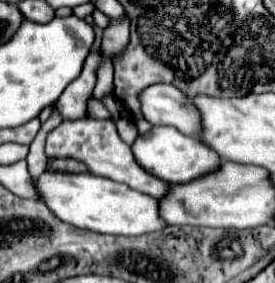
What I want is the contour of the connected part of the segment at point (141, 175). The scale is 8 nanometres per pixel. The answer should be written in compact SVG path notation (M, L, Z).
M84 116L80 120L62 120L62 124L48 132L46 138L46 158L74 158L86 168L102 178L110 178L114 182L122 182L130 186L132 190L138 190L142 194L148 194L152 198L162 198L168 192L168 184L152 178L146 170L140 168L140 164L132 158L132 150L126 142L120 140L116 132L116 124L112 120L96 120L90 116Z

